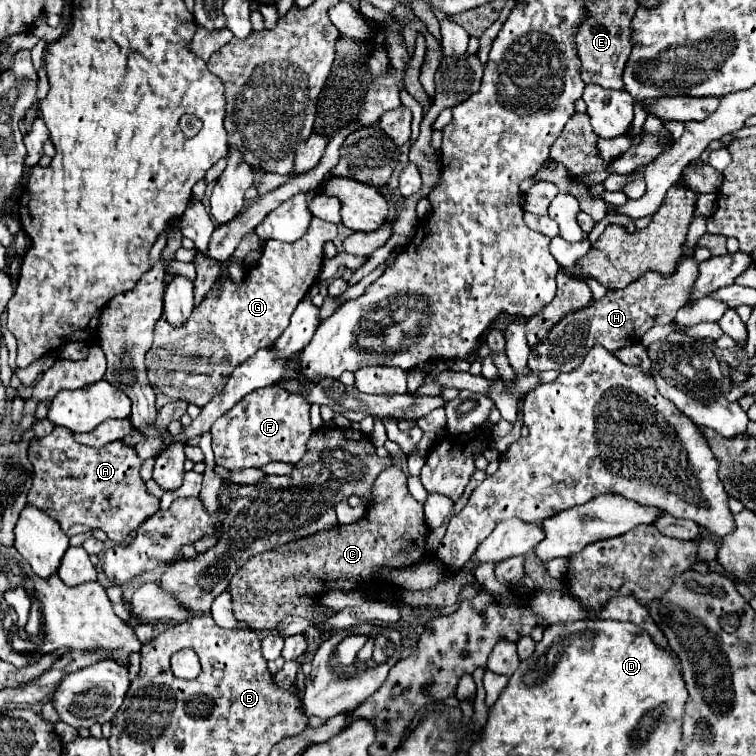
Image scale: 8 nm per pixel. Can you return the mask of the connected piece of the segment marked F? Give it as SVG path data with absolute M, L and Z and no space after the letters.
M279 385L251 391L251 395L245 395L231 411L213 423L215 463L227 471L263 467L271 461L299 463L307 451L307 439L313 433L309 407L311 405L301 395L289 395Z

